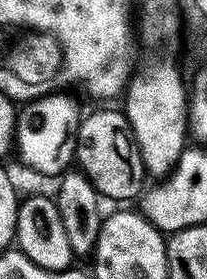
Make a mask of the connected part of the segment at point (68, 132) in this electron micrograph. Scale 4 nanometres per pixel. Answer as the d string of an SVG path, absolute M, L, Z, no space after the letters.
M69 93L43 95L26 102L17 112L16 158L21 158L31 170L41 175L57 177L70 170L77 153L77 131L81 128L82 118L83 111L77 108Z

